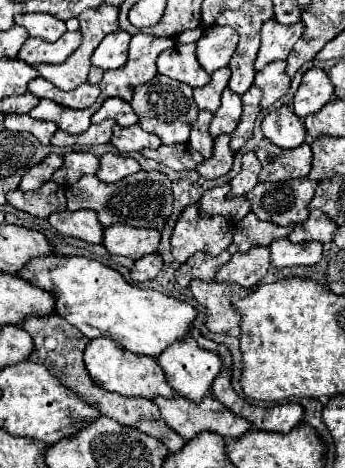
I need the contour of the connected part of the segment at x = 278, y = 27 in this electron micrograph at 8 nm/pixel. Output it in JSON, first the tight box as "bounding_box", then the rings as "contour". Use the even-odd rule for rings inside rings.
{"bounding_box":[254,20,304,70],"contour":[[[268,20],[262,26],[262,44],[258,50],[258,58],[254,62],[256,70],[262,70],[266,64],[274,60],[286,60],[294,44],[304,34],[304,24],[290,24],[284,26],[276,20]]]}

